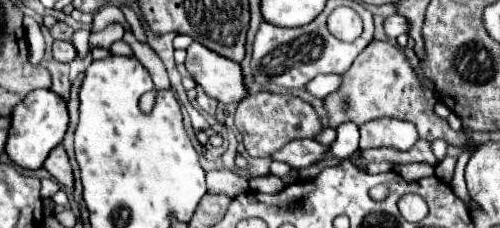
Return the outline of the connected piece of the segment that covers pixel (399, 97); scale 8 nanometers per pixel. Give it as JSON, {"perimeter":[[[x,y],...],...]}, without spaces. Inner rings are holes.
{"perimeter":[[[379,40],[369,42],[363,48],[363,52],[357,56],[357,60],[351,64],[351,68],[345,74],[341,74],[339,90],[335,90],[323,98],[327,116],[329,116],[329,128],[333,128],[333,130],[345,122],[353,122],[353,124],[361,126],[369,120],[389,116],[389,118],[413,122],[417,126],[421,140],[433,142],[433,140],[441,138],[447,144],[461,148],[463,152],[475,152],[477,144],[473,144],[469,134],[465,134],[463,130],[453,132],[449,128],[447,120],[435,116],[435,112],[433,112],[435,102],[437,100],[433,96],[433,90],[427,86],[423,90],[415,70],[407,62],[405,54],[397,46],[393,46],[389,42],[379,42]]]}

